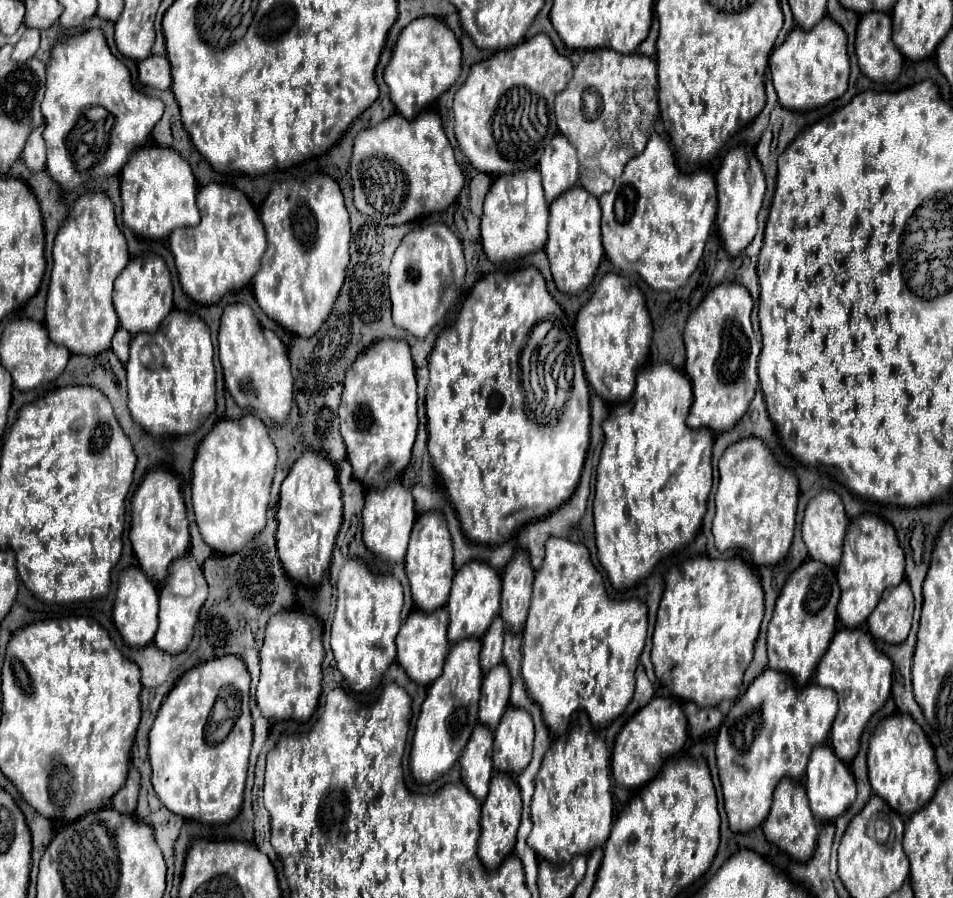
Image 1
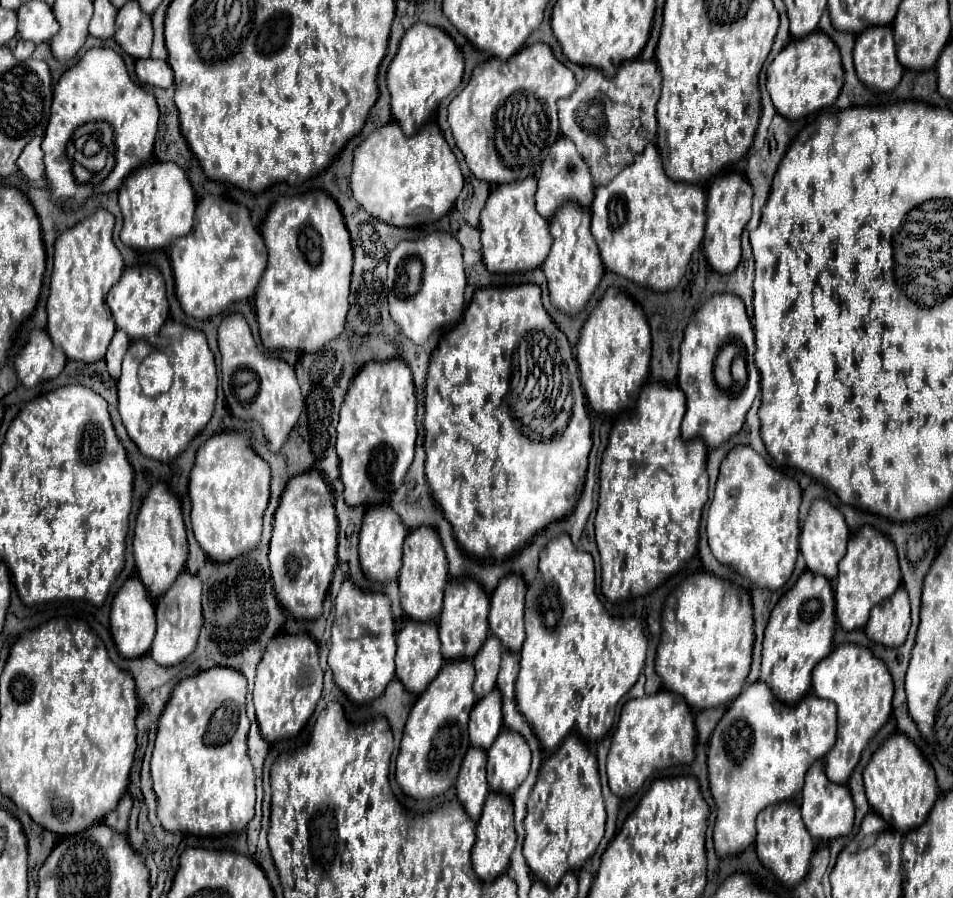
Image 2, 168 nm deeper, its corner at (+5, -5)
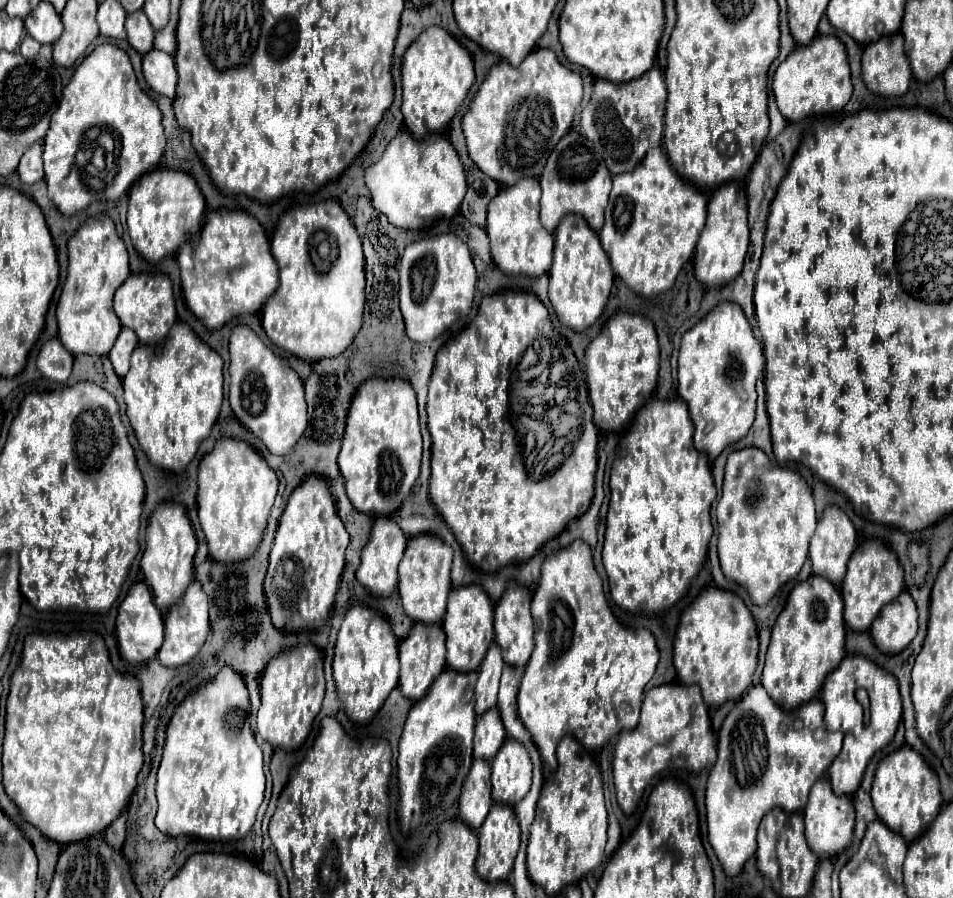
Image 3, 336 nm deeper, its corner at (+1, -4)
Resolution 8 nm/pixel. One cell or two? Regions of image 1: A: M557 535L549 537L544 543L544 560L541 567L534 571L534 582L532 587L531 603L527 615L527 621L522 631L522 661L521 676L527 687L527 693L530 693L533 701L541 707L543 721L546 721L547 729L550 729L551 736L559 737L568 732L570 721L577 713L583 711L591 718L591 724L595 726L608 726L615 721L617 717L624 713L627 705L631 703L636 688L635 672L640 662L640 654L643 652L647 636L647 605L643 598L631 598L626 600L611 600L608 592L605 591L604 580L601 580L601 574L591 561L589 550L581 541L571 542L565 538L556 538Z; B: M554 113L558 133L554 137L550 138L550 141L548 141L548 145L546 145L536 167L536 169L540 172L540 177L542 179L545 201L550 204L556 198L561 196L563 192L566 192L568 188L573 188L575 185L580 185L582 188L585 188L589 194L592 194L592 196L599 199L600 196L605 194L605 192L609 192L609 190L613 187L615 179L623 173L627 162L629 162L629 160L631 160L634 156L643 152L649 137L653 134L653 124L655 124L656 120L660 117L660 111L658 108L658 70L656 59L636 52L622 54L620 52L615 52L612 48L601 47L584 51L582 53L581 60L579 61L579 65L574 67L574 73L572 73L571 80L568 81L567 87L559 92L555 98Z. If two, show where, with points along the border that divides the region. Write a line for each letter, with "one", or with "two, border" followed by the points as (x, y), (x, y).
A: one
B: two, border (558, 133), (576, 151), (578, 184)

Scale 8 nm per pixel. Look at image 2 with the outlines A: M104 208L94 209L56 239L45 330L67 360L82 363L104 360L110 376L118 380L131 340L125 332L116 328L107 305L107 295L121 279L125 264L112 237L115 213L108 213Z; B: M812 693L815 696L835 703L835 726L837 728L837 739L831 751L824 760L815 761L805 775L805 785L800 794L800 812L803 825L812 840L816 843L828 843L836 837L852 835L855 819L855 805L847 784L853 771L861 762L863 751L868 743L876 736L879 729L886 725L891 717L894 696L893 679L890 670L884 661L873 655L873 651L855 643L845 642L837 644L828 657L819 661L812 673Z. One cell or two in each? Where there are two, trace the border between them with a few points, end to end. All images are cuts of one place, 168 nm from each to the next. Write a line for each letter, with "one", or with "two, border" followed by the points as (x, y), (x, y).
A: two, border (117, 329), (112, 335), (103, 359)
B: two, border (823, 760), (822, 769), (825, 774), (835, 783), (846, 785)

